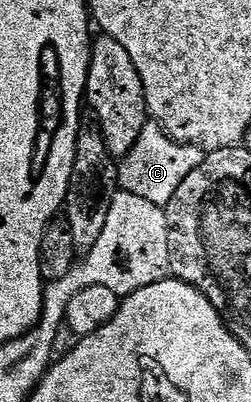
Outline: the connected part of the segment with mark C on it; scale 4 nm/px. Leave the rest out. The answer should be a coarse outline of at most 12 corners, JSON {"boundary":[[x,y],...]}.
{"boundary":[[148,121],[118,163],[118,189],[166,207],[203,163]]}

